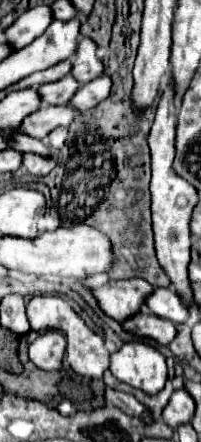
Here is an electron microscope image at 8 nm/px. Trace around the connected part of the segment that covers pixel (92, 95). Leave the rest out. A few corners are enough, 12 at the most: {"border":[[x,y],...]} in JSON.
{"border":[[98,76],[82,84],[70,106],[84,110],[98,106],[110,94],[110,78]]}

